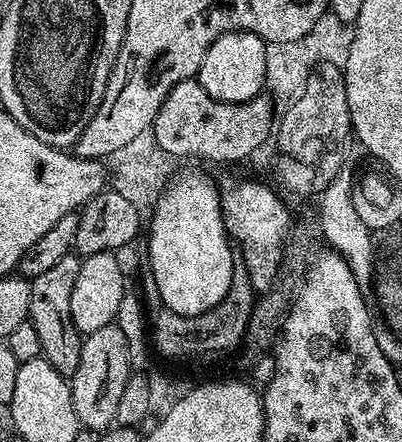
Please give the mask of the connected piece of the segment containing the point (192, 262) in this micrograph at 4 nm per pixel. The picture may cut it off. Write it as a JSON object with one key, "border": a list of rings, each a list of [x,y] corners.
{"border":[[[206,174],[175,177],[153,207],[150,263],[162,305],[180,316],[196,316],[216,308],[234,284],[232,242],[222,218],[219,187]]]}

